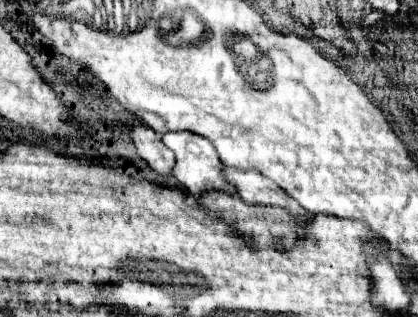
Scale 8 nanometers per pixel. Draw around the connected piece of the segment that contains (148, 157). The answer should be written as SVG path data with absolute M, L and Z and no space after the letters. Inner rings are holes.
M136 124L132 126L132 142L138 150L138 156L144 158L150 168L152 168L152 162L154 162L154 168L158 174L162 176L168 176L174 168L174 154L164 146L162 138L148 126L144 124Z

